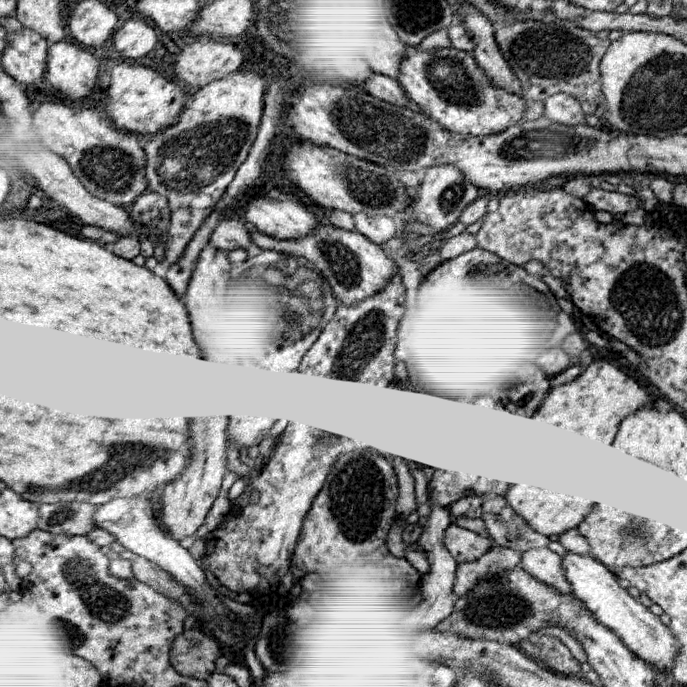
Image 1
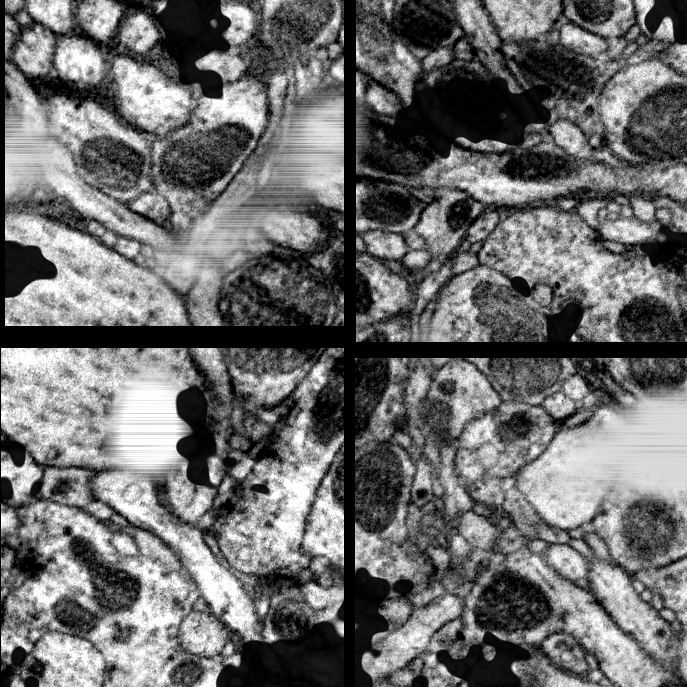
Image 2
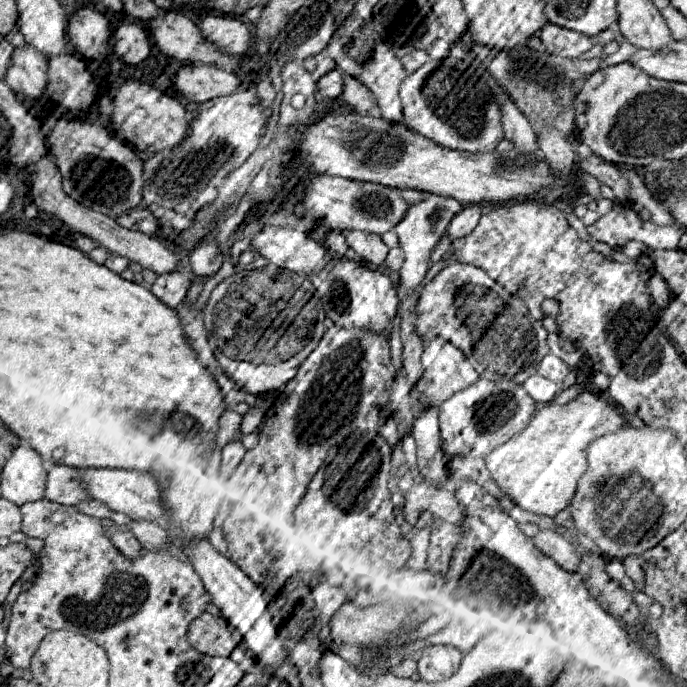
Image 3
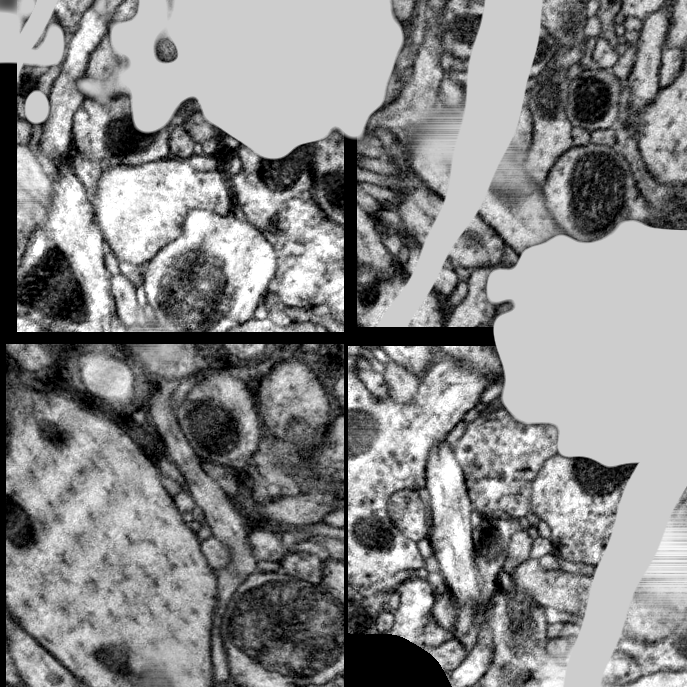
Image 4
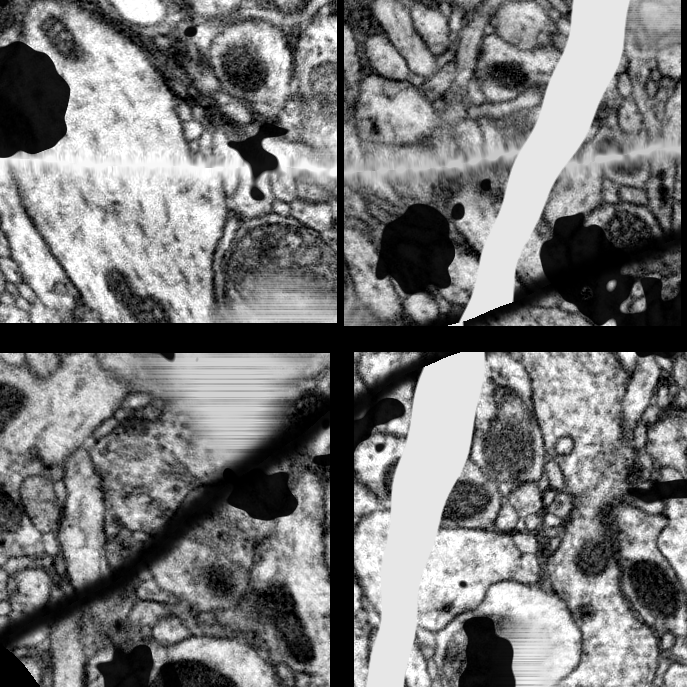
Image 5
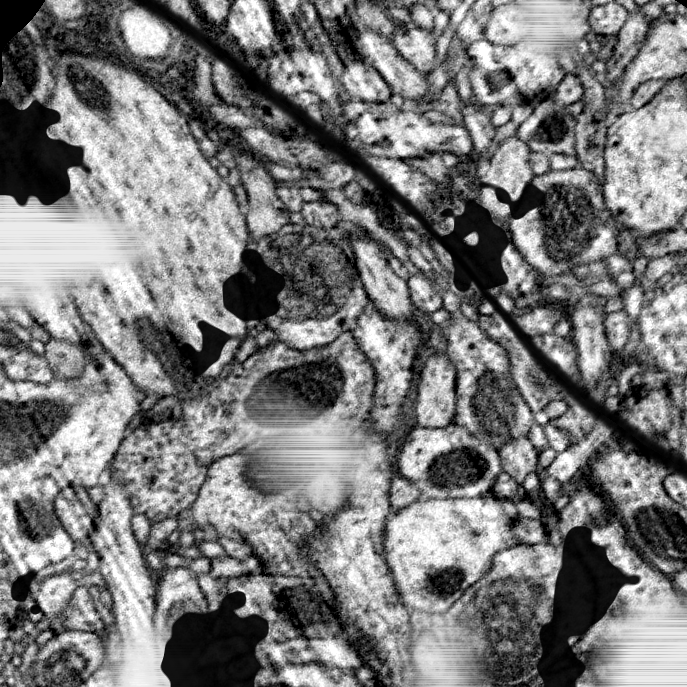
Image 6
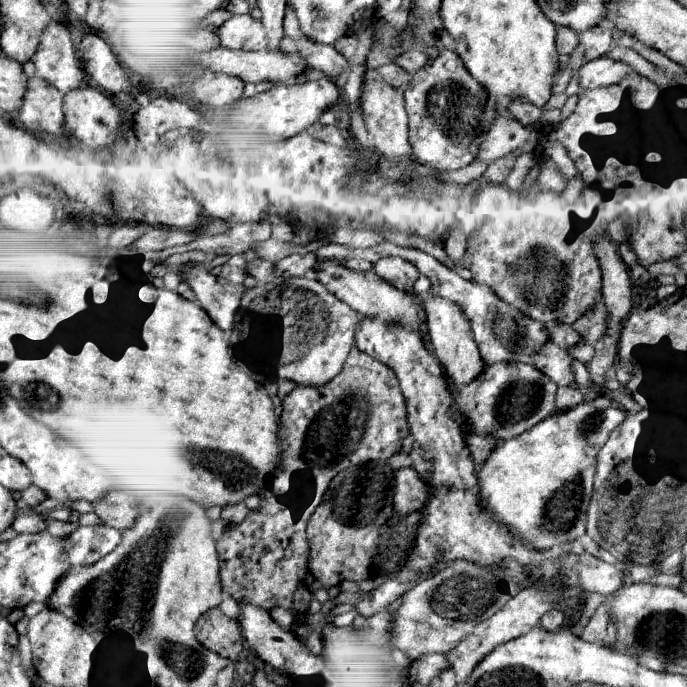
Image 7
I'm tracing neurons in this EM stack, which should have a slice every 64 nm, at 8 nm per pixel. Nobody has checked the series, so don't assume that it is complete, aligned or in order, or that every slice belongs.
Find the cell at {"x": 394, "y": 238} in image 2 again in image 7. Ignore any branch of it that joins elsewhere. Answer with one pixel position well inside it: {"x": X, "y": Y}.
{"x": 397, "y": 271}

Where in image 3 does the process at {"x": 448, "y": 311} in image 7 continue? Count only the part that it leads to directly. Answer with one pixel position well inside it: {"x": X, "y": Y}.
{"x": 445, "y": 371}

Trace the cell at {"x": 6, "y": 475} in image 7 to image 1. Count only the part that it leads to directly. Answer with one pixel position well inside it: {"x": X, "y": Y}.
{"x": 14, "y": 517}

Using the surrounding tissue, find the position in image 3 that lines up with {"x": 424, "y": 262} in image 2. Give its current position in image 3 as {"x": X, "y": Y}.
{"x": 404, "y": 260}

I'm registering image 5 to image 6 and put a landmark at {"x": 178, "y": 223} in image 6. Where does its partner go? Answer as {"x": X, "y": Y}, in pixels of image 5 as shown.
{"x": 162, "y": 196}

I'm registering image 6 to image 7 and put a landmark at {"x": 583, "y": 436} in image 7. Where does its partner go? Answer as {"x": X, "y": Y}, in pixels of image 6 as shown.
{"x": 496, "y": 532}

